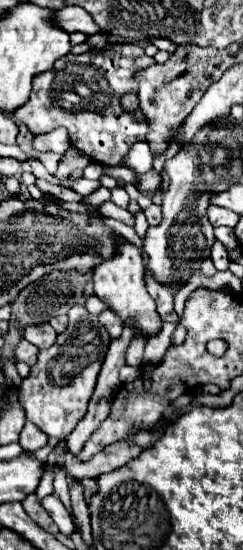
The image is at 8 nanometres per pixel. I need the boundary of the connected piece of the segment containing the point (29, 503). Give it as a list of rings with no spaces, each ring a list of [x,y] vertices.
[[[29,494],[21,504],[23,504],[25,512],[29,514],[29,518],[31,518],[35,524],[39,524],[45,532],[49,532],[49,534],[57,534],[57,532],[59,532],[59,530],[55,528],[55,522],[53,522],[51,516],[43,510],[43,506],[41,506],[41,502],[37,500],[35,494]]]

